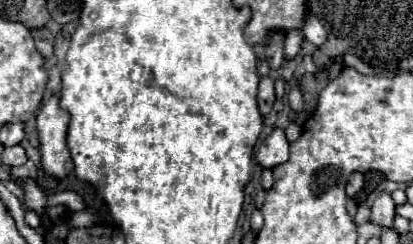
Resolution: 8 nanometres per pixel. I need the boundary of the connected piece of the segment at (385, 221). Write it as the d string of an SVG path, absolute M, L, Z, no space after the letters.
M381 194L371 206L371 222L385 228L393 228L393 218L395 218L395 202L391 200L389 194Z

